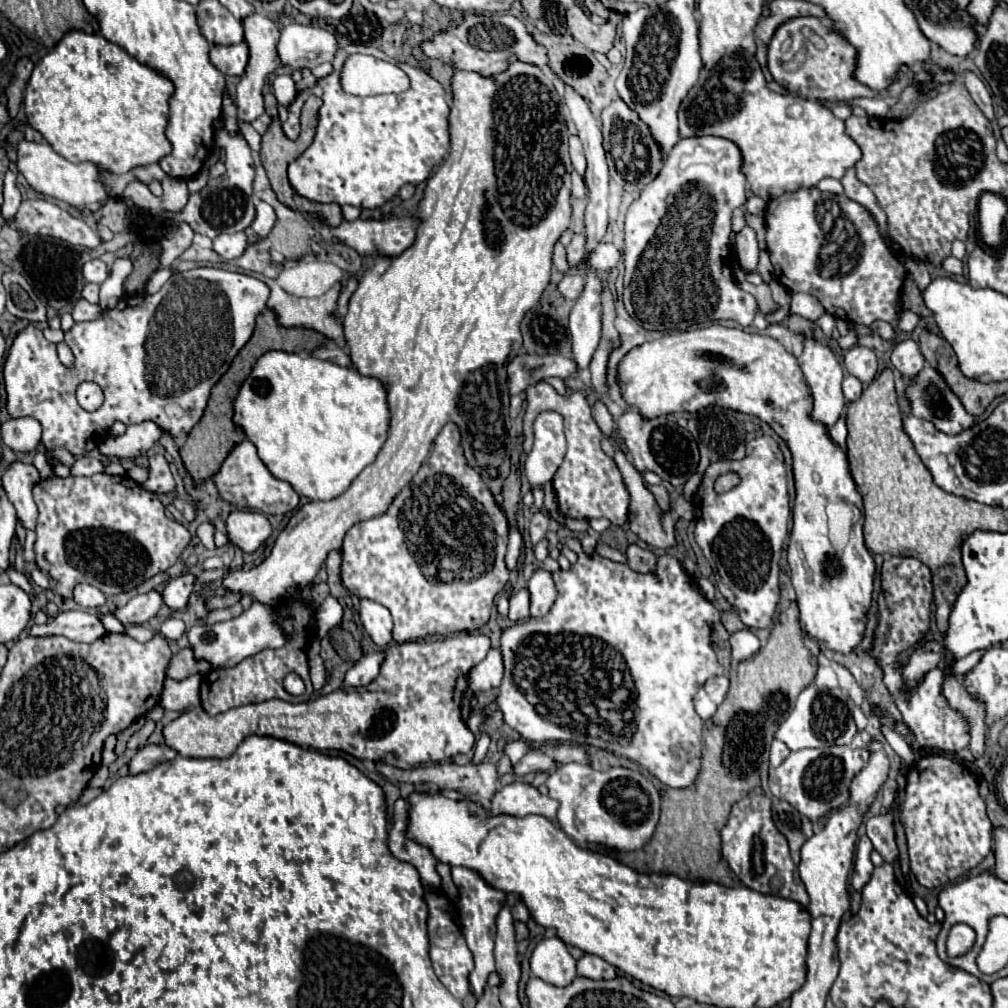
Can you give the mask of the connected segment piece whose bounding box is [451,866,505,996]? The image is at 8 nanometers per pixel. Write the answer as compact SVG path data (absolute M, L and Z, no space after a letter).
M451 866L451 876L453 882L459 890L459 902L457 902L457 914L459 914L459 924L461 924L461 932L467 940L467 946L473 954L475 960L475 970L469 976L471 980L471 990L481 996L483 994L483 986L487 984L487 976L491 972L496 971L495 960L493 960L493 940L495 940L495 918L497 912L501 910L503 902L505 902L505 892L493 888L489 882L485 882L481 878L481 874L477 874L471 868L465 866Z

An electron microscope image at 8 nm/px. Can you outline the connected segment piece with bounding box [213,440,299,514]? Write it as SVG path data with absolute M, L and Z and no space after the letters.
M243 440L233 448L233 452L225 458L221 470L213 476L213 482L217 484L219 494L239 508L251 508L263 514L287 514L299 506L299 496L291 484L277 480L267 470L267 466L257 456L257 448L249 440Z

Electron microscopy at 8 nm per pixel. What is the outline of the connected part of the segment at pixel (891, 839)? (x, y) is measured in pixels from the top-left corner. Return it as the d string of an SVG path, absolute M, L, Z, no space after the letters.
M889 810L885 816L875 816L867 820L867 836L885 862L893 862L897 858L893 822L895 822L895 810Z

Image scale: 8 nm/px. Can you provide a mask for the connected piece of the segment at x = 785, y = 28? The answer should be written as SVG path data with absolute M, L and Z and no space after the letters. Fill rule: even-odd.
M797 16L787 22L783 22L771 42L769 42L769 72L773 74L775 82L785 86L791 92L799 92L807 98L813 100L831 100L831 102L841 102L841 100L853 100L859 96L875 96L877 92L869 90L867 86L861 86L853 78L855 70L855 50L841 38L841 34L833 32L831 26L825 20L819 20L815 16ZM801 44L807 44L807 60L797 72L785 72L781 68L781 62L791 60L797 54L797 48Z

